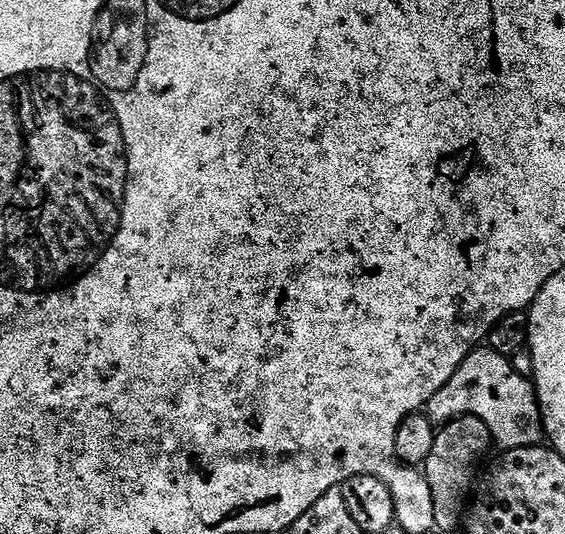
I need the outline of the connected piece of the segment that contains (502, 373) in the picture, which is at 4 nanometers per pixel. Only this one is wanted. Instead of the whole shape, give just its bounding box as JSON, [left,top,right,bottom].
[426,347,543,451]

